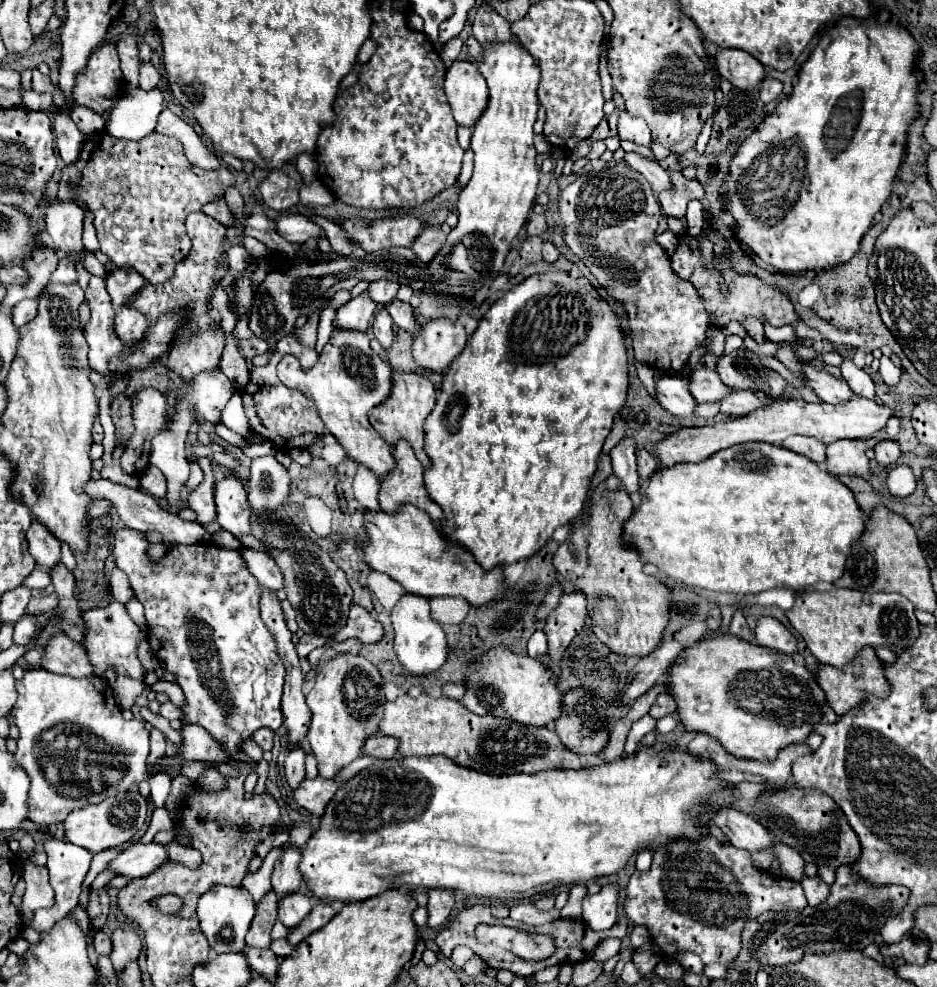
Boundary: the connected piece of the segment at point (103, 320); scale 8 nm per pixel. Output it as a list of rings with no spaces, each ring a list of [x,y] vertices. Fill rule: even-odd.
[[[92,276],[86,288],[86,302],[92,310],[92,316],[84,326],[84,336],[90,346],[90,366],[106,380],[112,380],[114,374],[110,372],[110,360],[122,356],[124,344],[114,332],[114,308],[110,304],[106,282],[102,278]]]

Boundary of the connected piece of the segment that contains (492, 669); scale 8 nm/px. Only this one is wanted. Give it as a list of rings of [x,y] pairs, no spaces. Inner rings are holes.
[[[506,648],[488,650],[480,666],[468,676],[466,688],[468,692],[462,704],[478,714],[492,714],[536,728],[544,728],[562,714],[564,690],[560,678],[544,662],[530,656],[516,656]]]

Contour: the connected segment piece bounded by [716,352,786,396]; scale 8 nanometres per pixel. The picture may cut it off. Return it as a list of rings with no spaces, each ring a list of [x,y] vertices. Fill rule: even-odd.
[[[752,352],[752,362],[736,362],[732,354],[724,354],[718,360],[716,372],[720,380],[736,390],[764,390],[768,396],[780,396],[784,392],[786,380],[774,370],[760,364],[760,358]]]

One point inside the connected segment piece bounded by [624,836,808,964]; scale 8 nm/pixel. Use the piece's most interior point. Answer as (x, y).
(697, 898)

